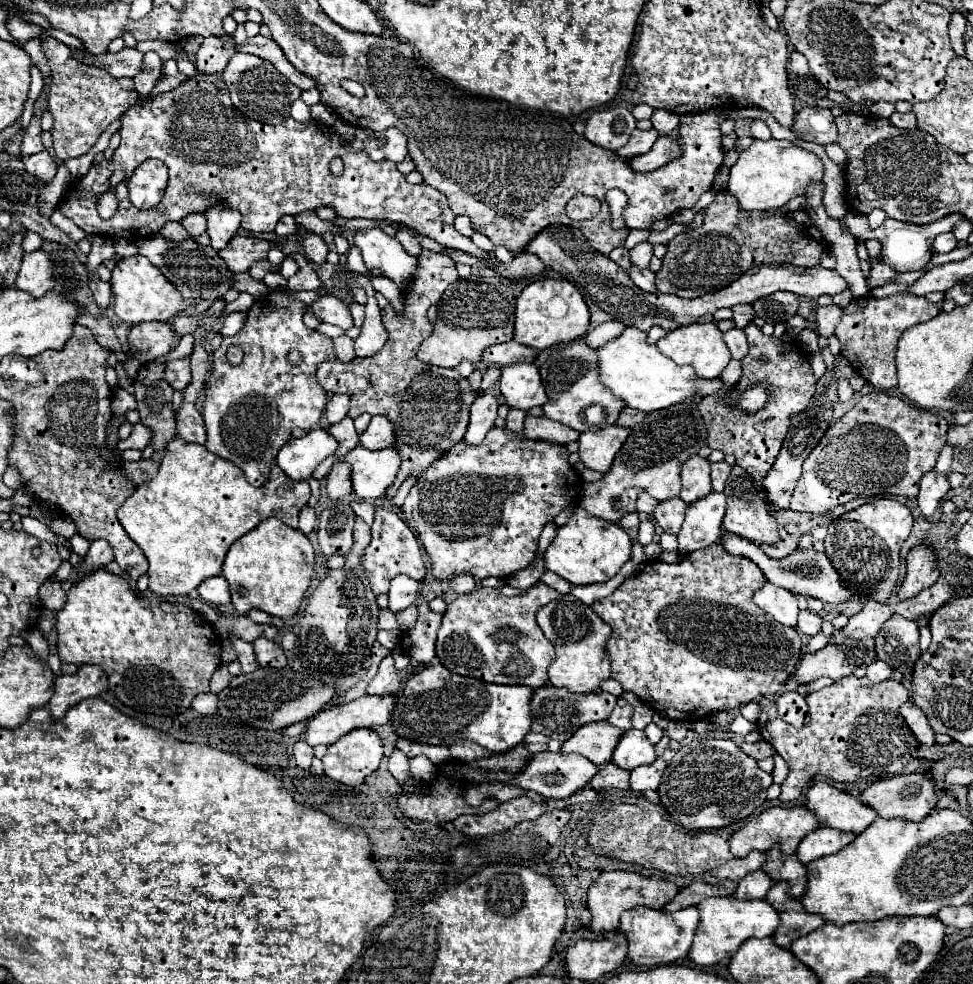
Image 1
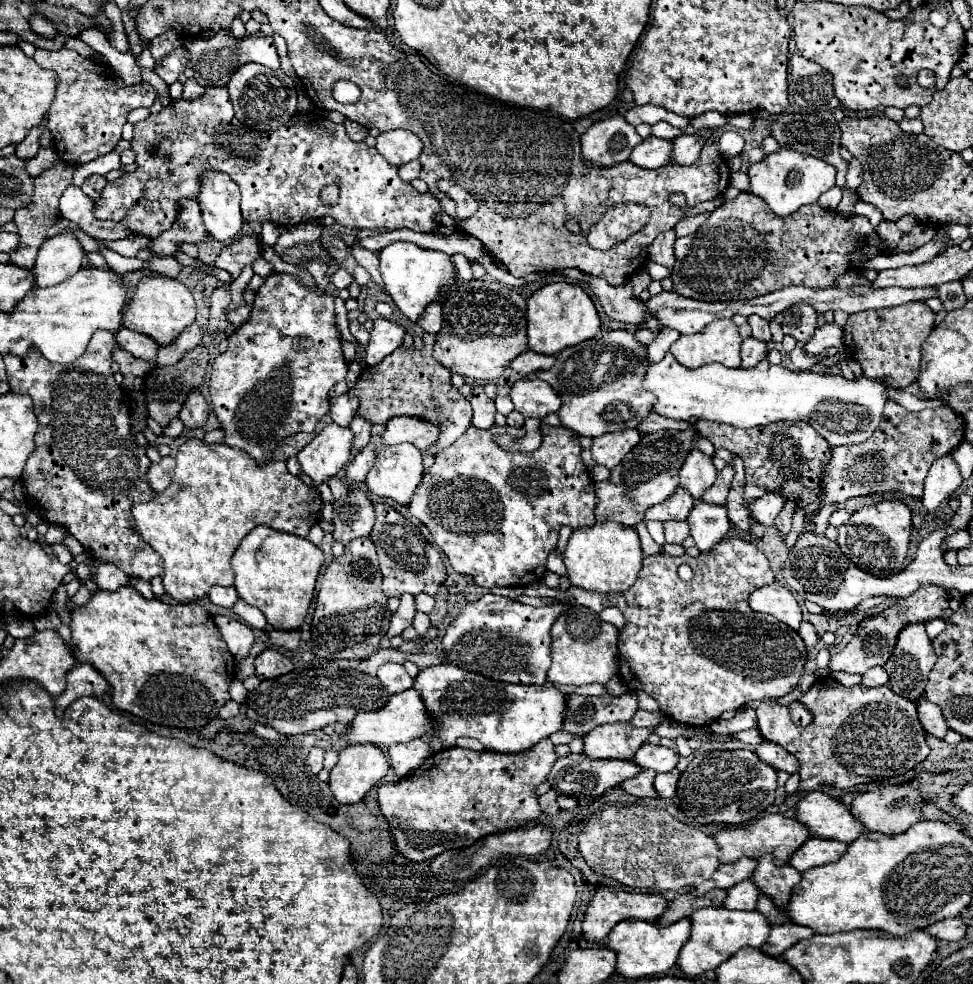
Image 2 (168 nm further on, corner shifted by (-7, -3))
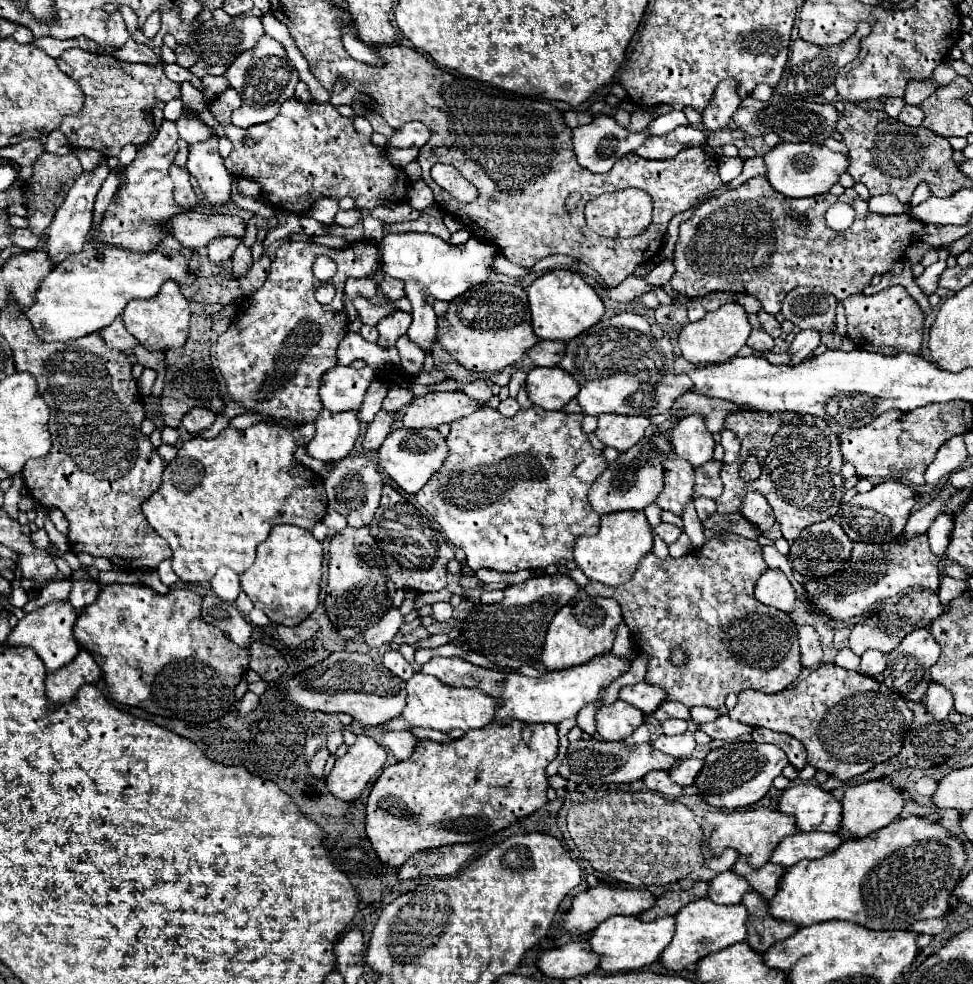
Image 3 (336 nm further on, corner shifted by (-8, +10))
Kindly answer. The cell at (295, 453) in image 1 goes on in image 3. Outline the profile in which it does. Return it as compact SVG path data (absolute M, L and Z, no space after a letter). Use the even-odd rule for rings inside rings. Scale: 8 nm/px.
M323 409L315 425L317 425L317 433L305 445L307 455L319 461L337 463L345 459L355 447L355 441L359 437L359 419L353 411L331 413Z

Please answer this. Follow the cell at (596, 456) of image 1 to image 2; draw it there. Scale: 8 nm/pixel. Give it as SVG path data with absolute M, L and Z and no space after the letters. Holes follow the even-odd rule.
M640 430L602 434L602 436L594 438L594 442L592 442L592 456L598 464L612 470L640 442L640 438L642 438Z

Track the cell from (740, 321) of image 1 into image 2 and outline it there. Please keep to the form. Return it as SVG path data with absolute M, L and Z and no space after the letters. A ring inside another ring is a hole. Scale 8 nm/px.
M748 316L748 324L752 326L752 338L762 340L762 342L770 342L772 340L768 322L764 318L760 318L760 316Z

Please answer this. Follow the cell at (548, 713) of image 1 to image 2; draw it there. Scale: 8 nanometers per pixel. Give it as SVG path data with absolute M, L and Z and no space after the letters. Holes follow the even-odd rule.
M632 690L614 698L614 696L568 696L564 732L588 734L598 724L628 722L638 710L638 700Z

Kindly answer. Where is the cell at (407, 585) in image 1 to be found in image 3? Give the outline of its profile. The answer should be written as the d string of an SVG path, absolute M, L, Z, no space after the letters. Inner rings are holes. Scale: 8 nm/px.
M391 607L391 609L387 611L387 615L381 617L379 623L375 623L373 627L369 627L369 629L365 631L363 637L365 637L367 645L371 645L371 647L387 645L387 643L391 643L391 639L397 635L401 623L403 623L403 613L401 613L401 609L399 609L399 607Z

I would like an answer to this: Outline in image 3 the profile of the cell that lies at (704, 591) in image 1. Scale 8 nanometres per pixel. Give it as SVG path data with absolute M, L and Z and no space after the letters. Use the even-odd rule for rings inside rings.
M721 531L703 547L693 549L693 553L681 559L667 557L661 561L655 553L647 553L633 579L621 587L589 581L589 585L579 589L591 597L613 597L621 605L623 619L635 637L639 653L649 659L645 683L661 687L669 701L679 701L689 709L697 705L719 709L729 693L739 693L743 689L757 689L763 693L783 691L801 673L797 625L789 613L763 605L753 595L753 587L765 569L769 567L763 559L763 547L757 541ZM675 647L685 651L683 665L673 665L671 661Z

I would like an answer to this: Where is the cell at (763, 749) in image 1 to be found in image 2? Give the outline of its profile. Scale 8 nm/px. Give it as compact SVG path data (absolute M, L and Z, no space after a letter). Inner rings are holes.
M762 740L756 748L754 748L754 752L758 754L758 758L760 760L764 760L766 764L770 764L770 766L774 766L774 768L778 768L778 770L786 770L788 774L794 774L794 772L798 772L798 760L788 752L788 750L784 750L782 746L778 746L778 744L770 744L768 740Z

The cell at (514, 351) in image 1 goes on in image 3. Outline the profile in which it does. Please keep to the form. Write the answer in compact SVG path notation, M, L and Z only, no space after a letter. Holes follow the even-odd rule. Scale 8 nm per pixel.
M539 341L527 351L527 357L533 365L545 365L555 367L561 361L561 355L565 353L563 341Z

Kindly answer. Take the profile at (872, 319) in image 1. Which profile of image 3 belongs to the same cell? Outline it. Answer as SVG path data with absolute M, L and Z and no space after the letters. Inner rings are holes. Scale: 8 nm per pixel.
M895 285L875 295L849 295L841 301L847 313L847 337L863 351L881 355L919 353L925 333L925 313L905 287Z

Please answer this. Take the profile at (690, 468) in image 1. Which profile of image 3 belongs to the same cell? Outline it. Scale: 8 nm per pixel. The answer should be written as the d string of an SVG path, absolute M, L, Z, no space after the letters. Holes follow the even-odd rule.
M689 415L677 423L673 427L671 439L675 453L695 469L713 459L715 441L699 415Z

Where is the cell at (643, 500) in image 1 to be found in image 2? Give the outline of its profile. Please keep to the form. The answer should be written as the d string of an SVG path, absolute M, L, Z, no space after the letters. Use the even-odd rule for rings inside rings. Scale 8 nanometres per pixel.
M678 488L668 500L648 508L646 512L646 522L648 520L686 520L690 510L694 506L694 498L690 496L690 492L684 492L684 488Z

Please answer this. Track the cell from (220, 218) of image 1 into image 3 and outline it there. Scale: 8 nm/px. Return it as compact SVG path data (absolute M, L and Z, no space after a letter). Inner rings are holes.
M217 137L189 145L187 171L197 179L203 199L209 205L221 207L231 201L231 187L235 177L223 165L223 157L217 151Z

